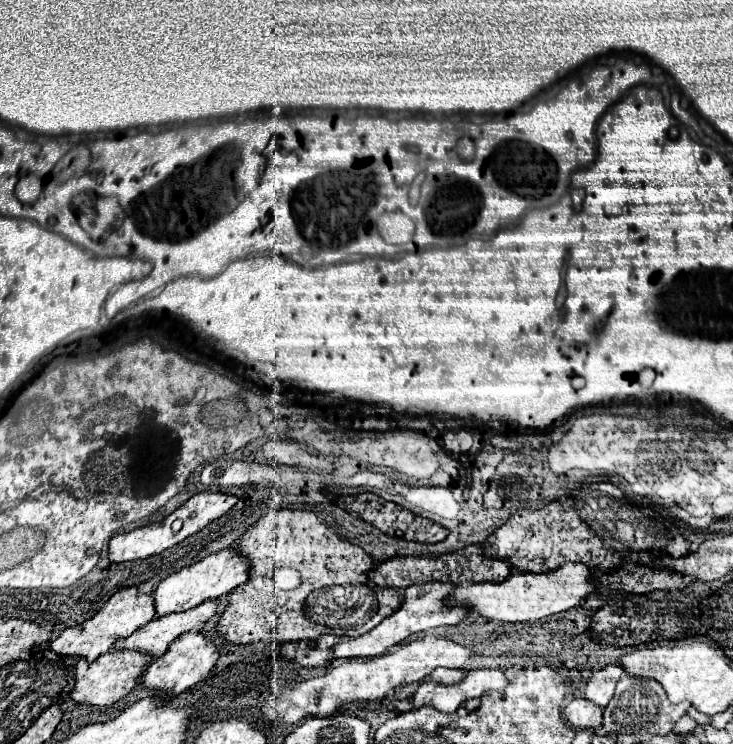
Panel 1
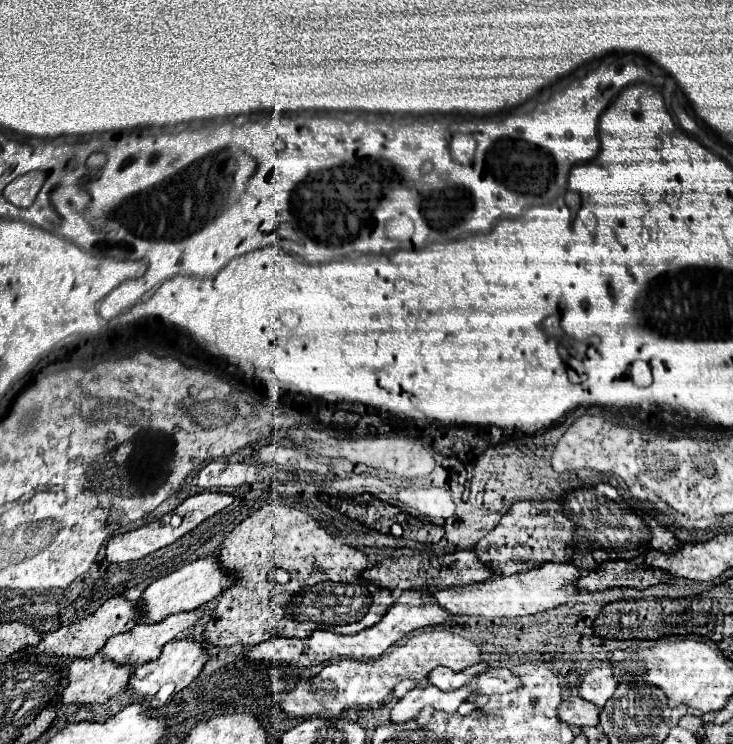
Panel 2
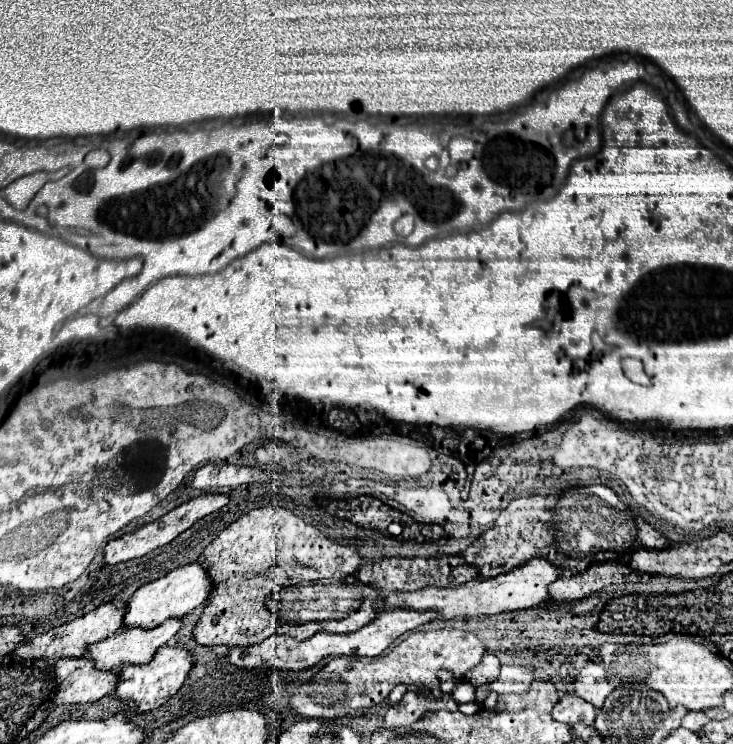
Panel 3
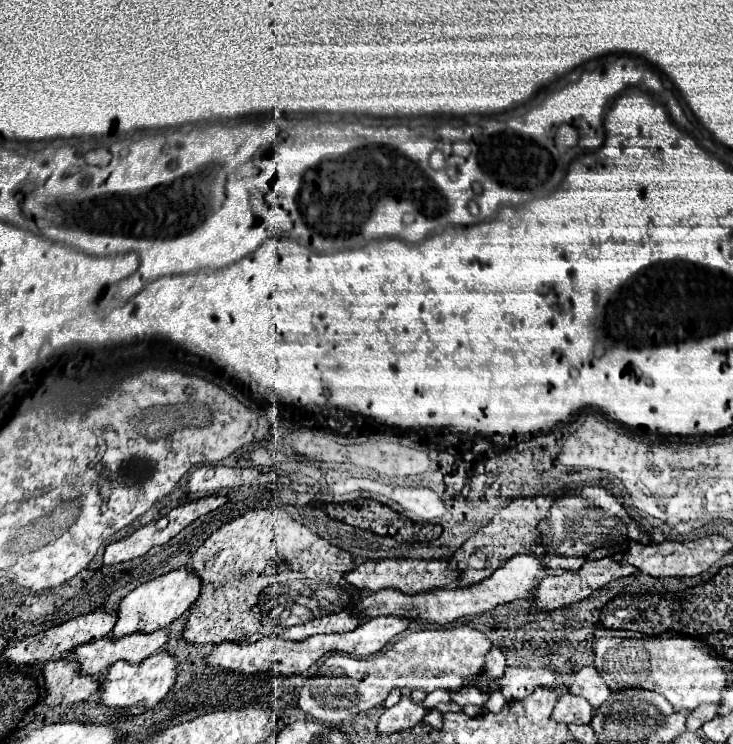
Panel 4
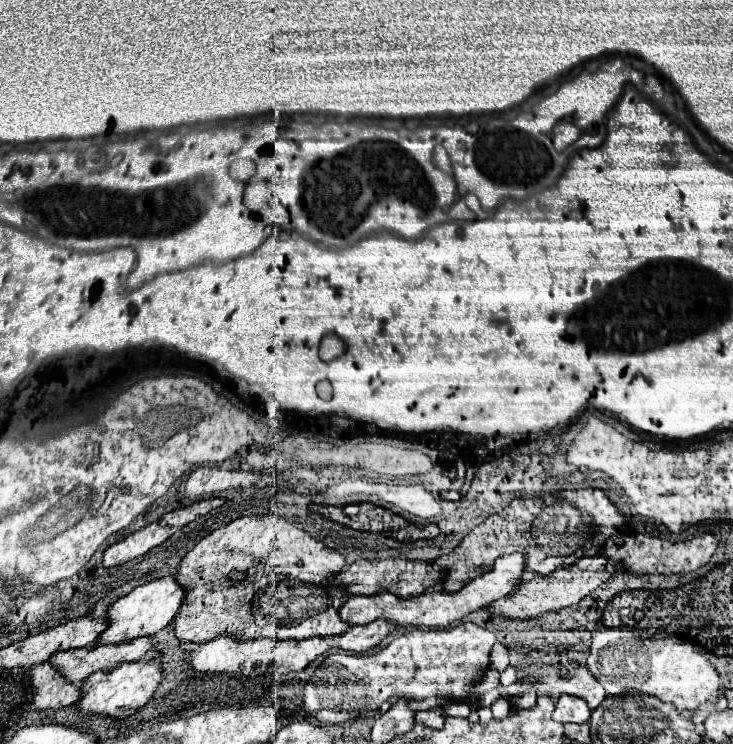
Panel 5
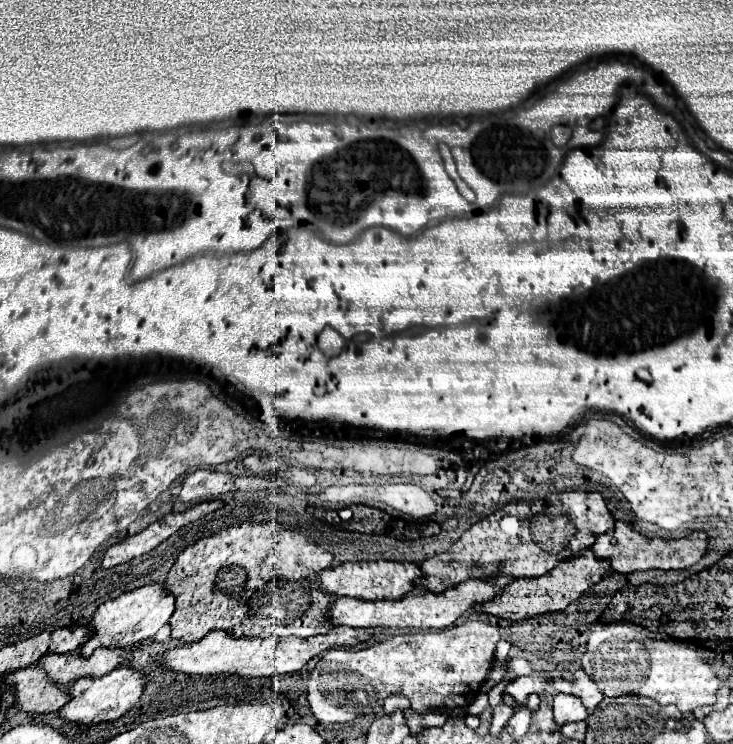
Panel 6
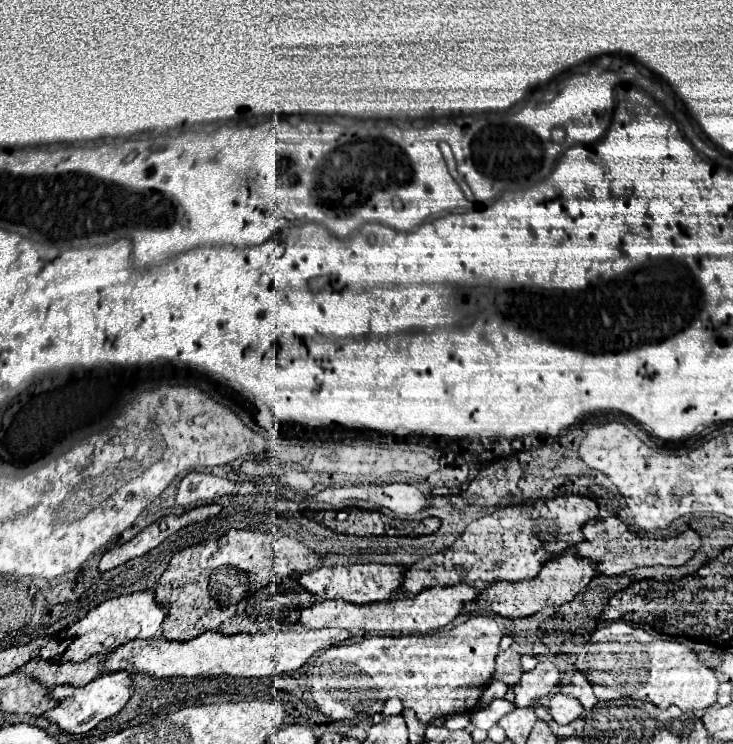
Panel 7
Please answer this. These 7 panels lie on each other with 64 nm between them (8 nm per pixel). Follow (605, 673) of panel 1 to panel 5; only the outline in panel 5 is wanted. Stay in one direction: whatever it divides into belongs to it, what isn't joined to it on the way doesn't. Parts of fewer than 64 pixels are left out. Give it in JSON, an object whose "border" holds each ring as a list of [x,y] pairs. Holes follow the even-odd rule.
{"border":[[[580,668],[572,678],[570,678],[570,684],[566,688],[566,692],[582,698],[590,710],[594,710],[604,698],[606,698],[606,692],[604,688],[596,682],[596,678],[586,670],[586,668]]]}

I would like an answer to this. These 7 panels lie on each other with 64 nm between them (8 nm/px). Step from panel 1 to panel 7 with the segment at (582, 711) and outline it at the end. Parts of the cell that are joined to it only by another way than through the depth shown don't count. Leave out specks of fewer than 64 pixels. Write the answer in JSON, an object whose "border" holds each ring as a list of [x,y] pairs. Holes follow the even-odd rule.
{"border":[[[556,694],[554,698],[550,698],[548,712],[558,724],[570,724],[572,720],[584,716],[584,708],[578,704],[578,700],[566,694]]]}

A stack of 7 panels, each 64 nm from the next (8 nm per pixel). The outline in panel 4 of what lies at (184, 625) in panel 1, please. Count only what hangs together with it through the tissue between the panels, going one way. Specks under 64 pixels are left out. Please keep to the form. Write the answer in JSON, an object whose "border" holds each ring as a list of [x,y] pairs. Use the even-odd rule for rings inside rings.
{"border":[[[168,628],[156,630],[152,634],[132,634],[120,640],[112,638],[102,638],[92,644],[82,644],[74,648],[68,656],[68,660],[74,660],[80,664],[80,674],[100,674],[104,668],[118,660],[126,660],[130,664],[140,664],[144,658],[148,658],[152,652],[158,652],[166,638],[168,638]]]}

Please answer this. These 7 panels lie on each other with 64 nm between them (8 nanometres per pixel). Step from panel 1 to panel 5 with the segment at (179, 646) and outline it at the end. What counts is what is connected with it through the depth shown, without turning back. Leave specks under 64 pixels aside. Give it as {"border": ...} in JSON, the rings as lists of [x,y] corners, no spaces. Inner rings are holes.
{"border":[[[148,660],[144,664],[142,662],[118,664],[116,668],[108,672],[96,672],[82,682],[80,700],[74,704],[74,710],[82,714],[126,718],[152,698],[152,692],[158,688],[160,680],[162,680],[162,670],[160,670],[158,660]]]}

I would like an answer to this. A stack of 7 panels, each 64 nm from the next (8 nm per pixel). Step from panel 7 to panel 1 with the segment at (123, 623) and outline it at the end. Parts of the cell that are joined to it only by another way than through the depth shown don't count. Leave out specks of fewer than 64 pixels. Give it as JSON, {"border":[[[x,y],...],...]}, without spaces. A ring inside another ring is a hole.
{"border":[[[226,548],[222,552],[210,554],[210,556],[202,558],[200,562],[186,566],[180,572],[176,572],[174,576],[168,576],[166,580],[158,582],[158,586],[152,590],[156,616],[160,618],[160,616],[166,616],[172,612],[184,612],[184,610],[196,608],[198,604],[202,604],[206,600],[216,600],[246,580],[248,580],[248,562],[242,556],[238,556],[234,550]]]}

